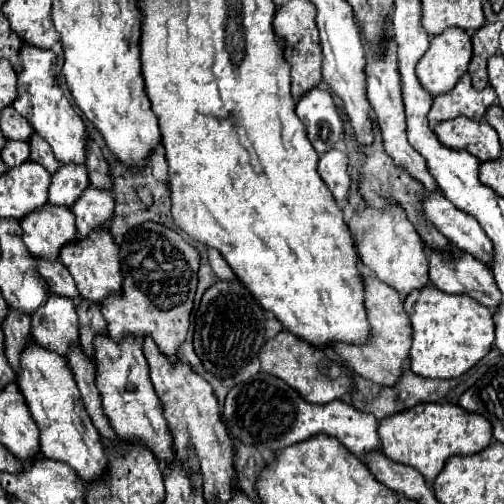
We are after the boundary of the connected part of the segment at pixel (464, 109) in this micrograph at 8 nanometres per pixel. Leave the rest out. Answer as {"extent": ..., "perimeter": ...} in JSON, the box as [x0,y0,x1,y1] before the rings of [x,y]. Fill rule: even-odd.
{"extent":[428,75,496,127],"perimeter":[[[462,75],[456,87],[444,95],[434,97],[434,105],[428,113],[428,121],[432,127],[436,127],[440,121],[454,119],[454,117],[468,117],[474,121],[480,121],[488,107],[494,105],[496,91],[492,87],[486,87],[484,91],[474,91],[470,83],[470,75]]]}

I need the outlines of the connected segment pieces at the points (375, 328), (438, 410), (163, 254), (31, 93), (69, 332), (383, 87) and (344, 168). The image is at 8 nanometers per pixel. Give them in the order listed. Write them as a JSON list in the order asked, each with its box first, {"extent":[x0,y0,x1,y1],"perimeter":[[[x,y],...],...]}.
[{"extent":[334,277,412,385],"perimeter":[[[364,277],[364,307],[368,313],[370,323],[370,339],[364,345],[344,345],[334,343],[334,351],[342,357],[346,365],[350,365],[358,375],[364,379],[370,379],[380,385],[394,385],[402,375],[402,365],[408,359],[410,343],[412,343],[412,327],[408,321],[408,315],[402,307],[400,295],[382,283],[376,277]]]},{"extent":[378,403,492,481],"perimeter":[[[420,403],[412,409],[406,409],[406,411],[400,411],[400,413],[394,413],[394,415],[388,415],[380,421],[380,427],[378,427],[378,433],[380,433],[380,439],[382,439],[382,453],[396,461],[396,463],[402,463],[402,465],[410,465],[414,467],[416,471],[420,471],[424,475],[426,481],[434,481],[436,475],[442,471],[446,459],[450,455],[470,455],[470,453],[478,453],[482,451],[486,445],[490,445],[492,441],[492,427],[490,427],[490,421],[484,419],[482,415],[478,413],[470,413],[458,405],[450,405],[450,403]]]},{"extent":[102,223,200,365],"perimeter":[[[146,223],[126,235],[120,245],[120,263],[124,275],[124,295],[110,297],[102,305],[102,315],[108,321],[108,335],[116,343],[122,343],[126,335],[134,339],[152,337],[162,355],[166,355],[172,365],[178,363],[178,349],[186,341],[190,327],[200,253],[176,231],[156,223]]]},{"extent":[14,45,86,163],"perimeter":[[[24,45],[20,51],[20,61],[24,69],[18,73],[18,99],[14,101],[14,109],[30,121],[42,139],[46,139],[60,163],[84,163],[86,161],[86,125],[82,117],[72,109],[70,101],[62,95],[54,65],[56,53],[52,49],[38,49],[34,45]]]},{"extent":[32,293,78,357],"perimeter":[[[50,293],[48,301],[42,305],[42,309],[34,311],[34,315],[32,315],[32,335],[40,347],[54,351],[60,357],[66,357],[68,349],[78,343],[78,315],[76,315],[76,309],[70,303],[70,299]]]},{"extent":[366,35,438,191],"perimeter":[[[390,35],[390,55],[386,59],[378,59],[370,47],[366,47],[366,75],[368,75],[368,99],[372,103],[372,109],[376,113],[376,121],[384,139],[386,153],[394,159],[394,165],[404,169],[410,177],[420,181],[426,191],[438,191],[438,185],[434,183],[434,177],[426,171],[426,159],[414,151],[414,147],[406,139],[406,117],[404,117],[404,103],[402,103],[402,91],[400,91],[400,75],[398,75],[398,61],[394,51],[394,39]]]},{"extent":[318,149,354,224],"perimeter":[[[338,149],[326,151],[320,157],[320,163],[318,163],[318,175],[322,177],[322,181],[328,185],[328,189],[332,191],[332,195],[340,203],[344,221],[348,224],[354,214],[353,207],[346,201],[346,193],[348,193],[348,187],[350,187],[348,153],[338,151]]]}]

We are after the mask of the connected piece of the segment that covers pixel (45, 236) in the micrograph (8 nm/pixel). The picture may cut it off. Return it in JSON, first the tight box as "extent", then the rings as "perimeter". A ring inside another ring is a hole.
{"extent":[22,203,76,261],"perimeter":[[[50,203],[46,207],[42,207],[42,211],[34,211],[34,215],[30,215],[30,219],[22,219],[22,239],[30,251],[32,257],[42,257],[46,261],[58,261],[60,257],[60,249],[74,243],[76,241],[76,225],[74,225],[74,213],[66,211],[66,207],[50,207]]]}

